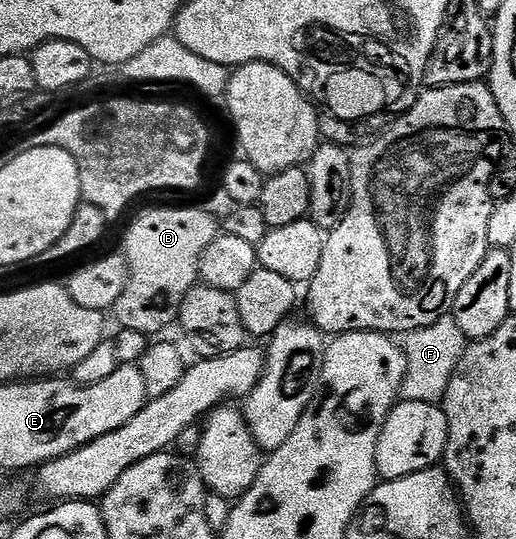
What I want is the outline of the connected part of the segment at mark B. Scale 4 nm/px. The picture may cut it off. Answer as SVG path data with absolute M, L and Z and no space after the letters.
M146 207L141 212L142 221L135 223L134 234L124 237L124 256L130 274L124 295L114 304L112 316L123 329L153 335L178 321L182 301L199 280L200 255L204 255L208 243L220 236L220 221L206 209Z

